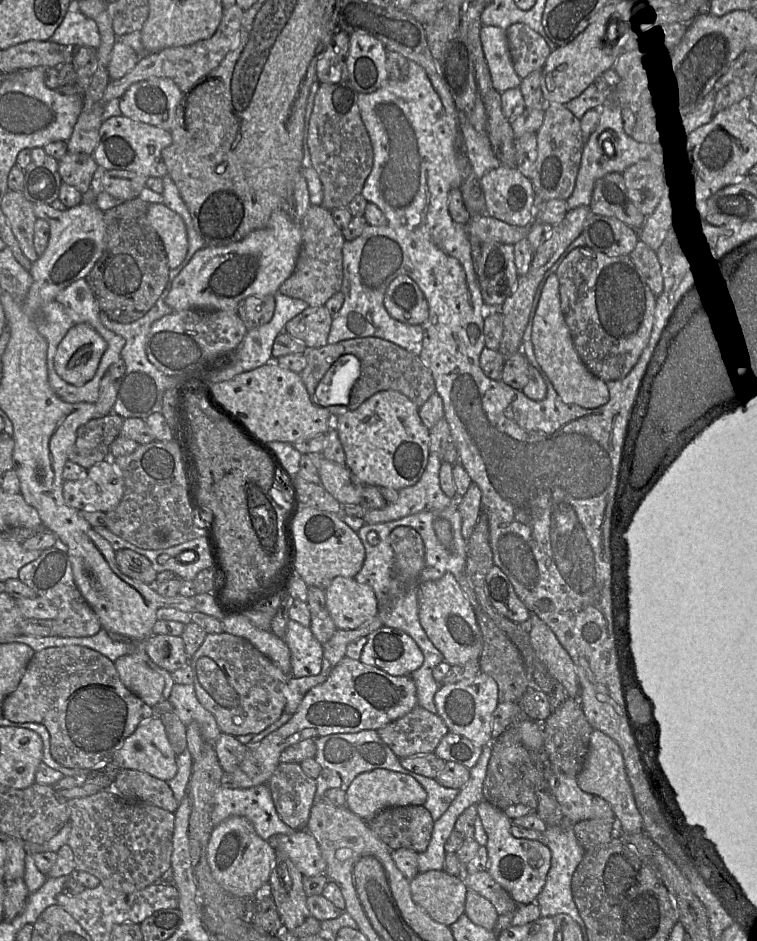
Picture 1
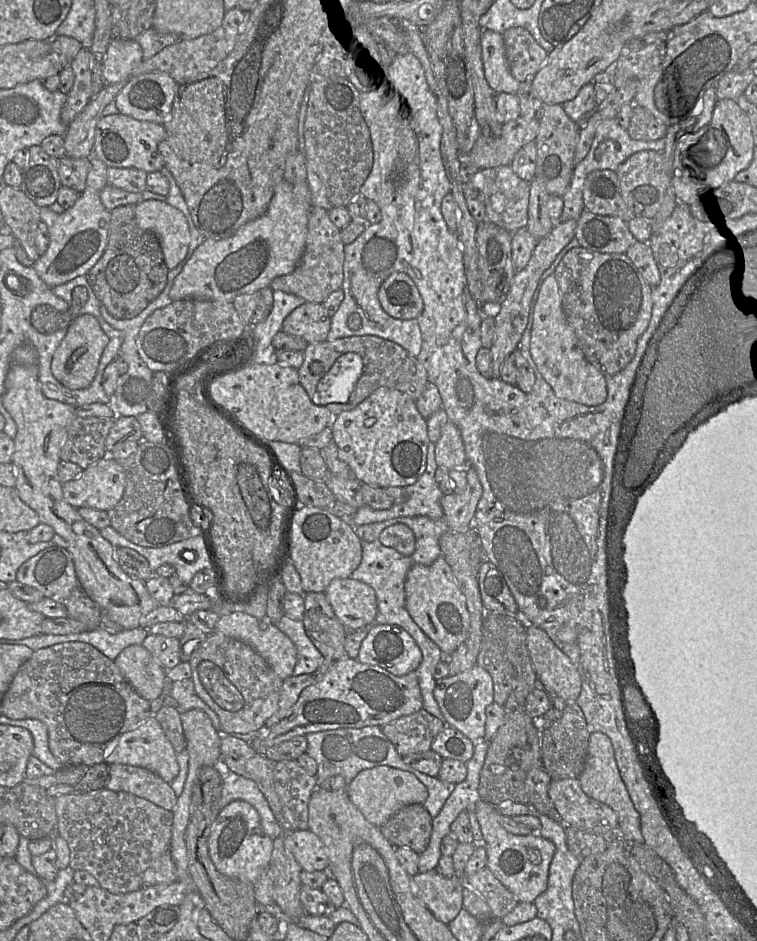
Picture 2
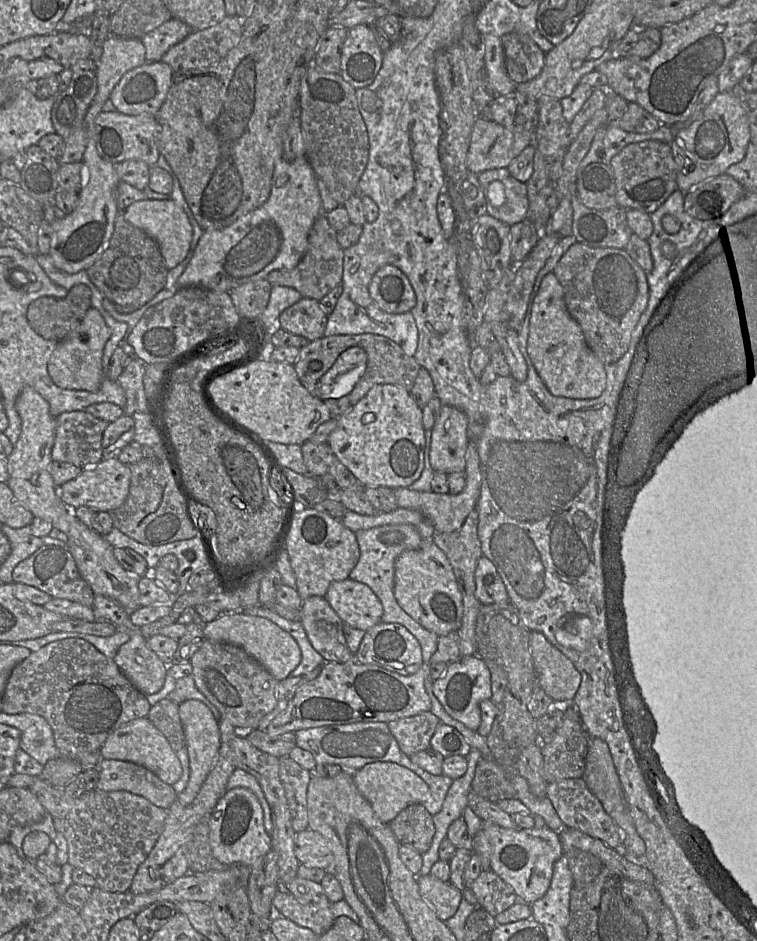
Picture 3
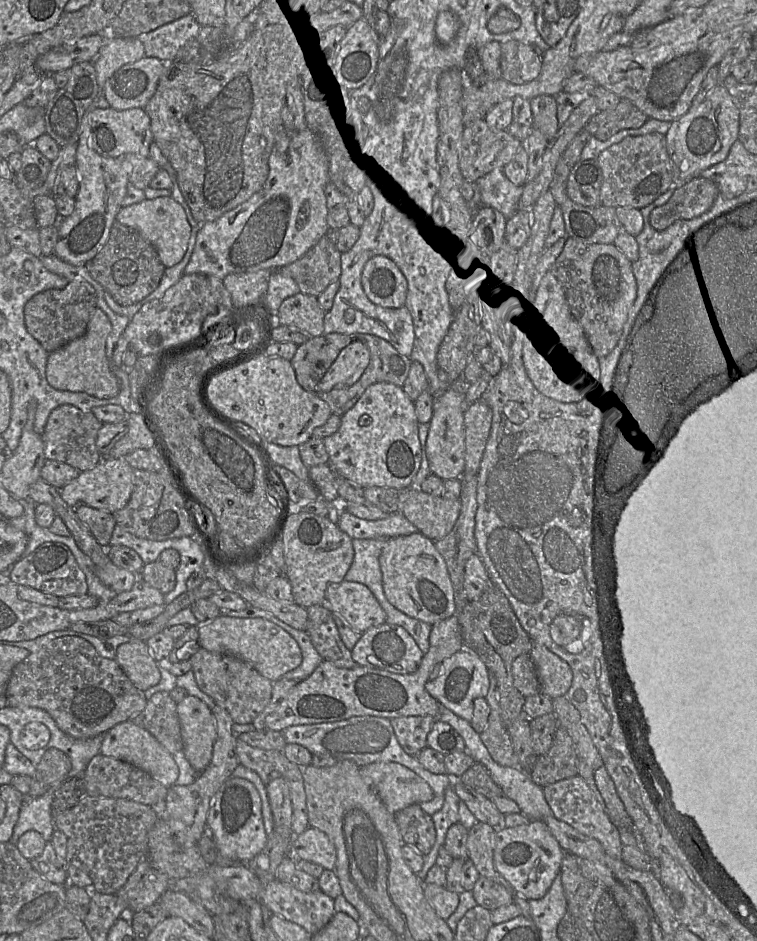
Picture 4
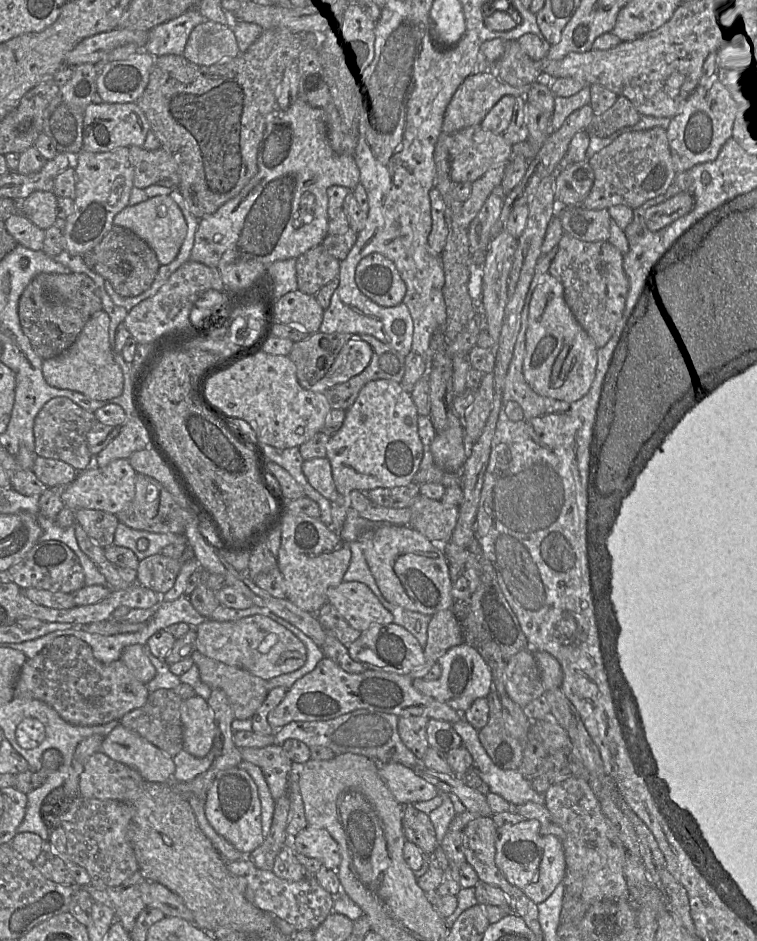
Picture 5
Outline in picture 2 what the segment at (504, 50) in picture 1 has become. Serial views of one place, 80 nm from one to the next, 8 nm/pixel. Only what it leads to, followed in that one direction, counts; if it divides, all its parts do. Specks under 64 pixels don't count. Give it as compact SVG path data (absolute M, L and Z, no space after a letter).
M484 29L481 35L485 77L497 93L515 94L520 82L512 75L506 57L503 35Z

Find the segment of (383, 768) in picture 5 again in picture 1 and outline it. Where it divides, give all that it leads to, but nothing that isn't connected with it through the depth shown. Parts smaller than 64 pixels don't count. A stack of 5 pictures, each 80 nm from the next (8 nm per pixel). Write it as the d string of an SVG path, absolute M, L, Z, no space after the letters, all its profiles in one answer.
M374 769L359 774L346 791L347 807L365 821L369 821L385 808L423 805L426 799L426 790L415 778L388 769Z

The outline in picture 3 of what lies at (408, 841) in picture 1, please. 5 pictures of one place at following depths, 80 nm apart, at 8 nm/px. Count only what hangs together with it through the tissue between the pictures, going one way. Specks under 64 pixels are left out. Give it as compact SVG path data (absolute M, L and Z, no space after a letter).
M423 804L402 810L389 826L401 845L408 845L420 854L429 850L435 835L433 815Z

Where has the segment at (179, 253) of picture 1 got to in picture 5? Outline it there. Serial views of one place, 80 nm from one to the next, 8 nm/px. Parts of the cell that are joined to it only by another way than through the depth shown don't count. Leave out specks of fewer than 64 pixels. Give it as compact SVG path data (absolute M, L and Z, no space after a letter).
M159 195L126 206L116 214L113 224L132 231L144 240L153 249L161 265L169 264L176 258L187 233L183 213L170 195Z

